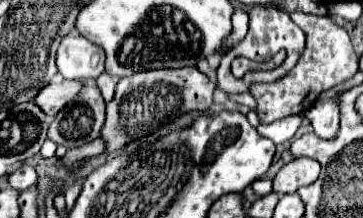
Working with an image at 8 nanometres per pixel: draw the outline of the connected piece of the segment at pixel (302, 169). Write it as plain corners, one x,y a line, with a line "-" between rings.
298,157
286,163
274,177
276,193
296,193
300,187
310,185
320,175
320,163
310,157

